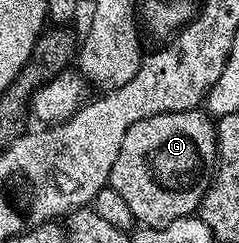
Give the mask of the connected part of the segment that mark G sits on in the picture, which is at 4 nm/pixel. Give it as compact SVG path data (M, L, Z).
M206 110L178 111L177 113L161 113L153 117L145 117L125 133L125 141L121 141L121 153L117 153L117 161L113 161L110 186L133 209L133 217L143 227L167 227L169 221L177 221L177 217L194 215L199 210L199 203L211 188L215 178L219 154L215 140L215 123Z

